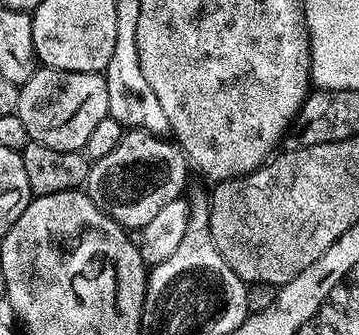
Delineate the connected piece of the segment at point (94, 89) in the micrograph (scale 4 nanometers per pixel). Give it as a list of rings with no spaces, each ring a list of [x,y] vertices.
[[[39,68],[18,91],[17,114],[28,128],[30,141],[48,144],[60,152],[81,151],[96,124],[110,113],[108,84],[101,73]]]

